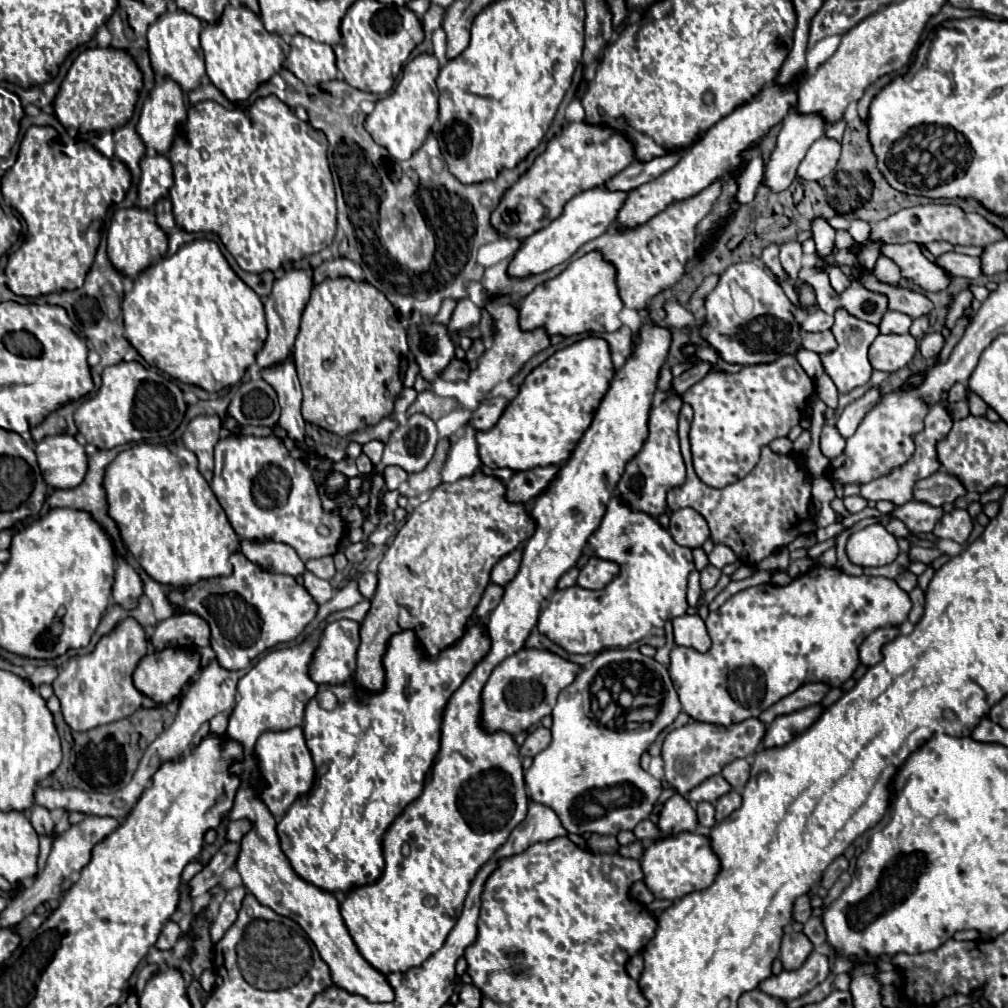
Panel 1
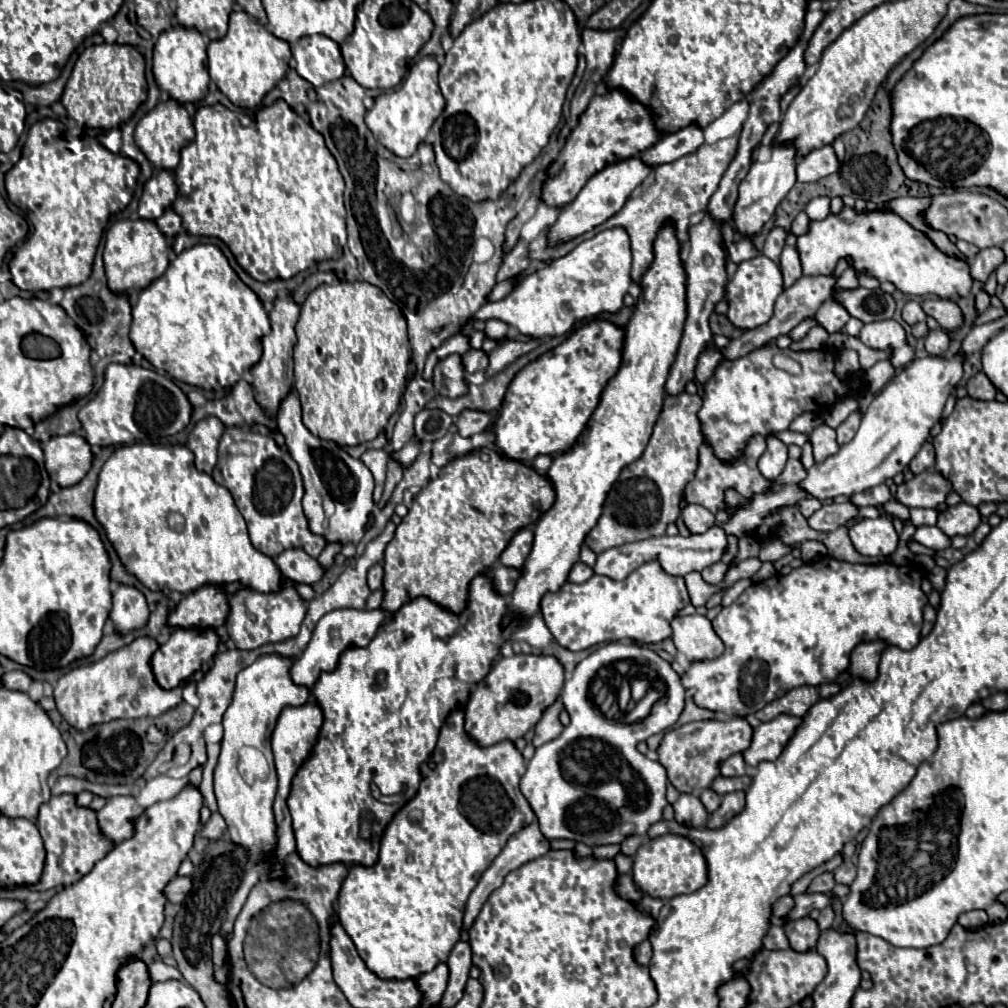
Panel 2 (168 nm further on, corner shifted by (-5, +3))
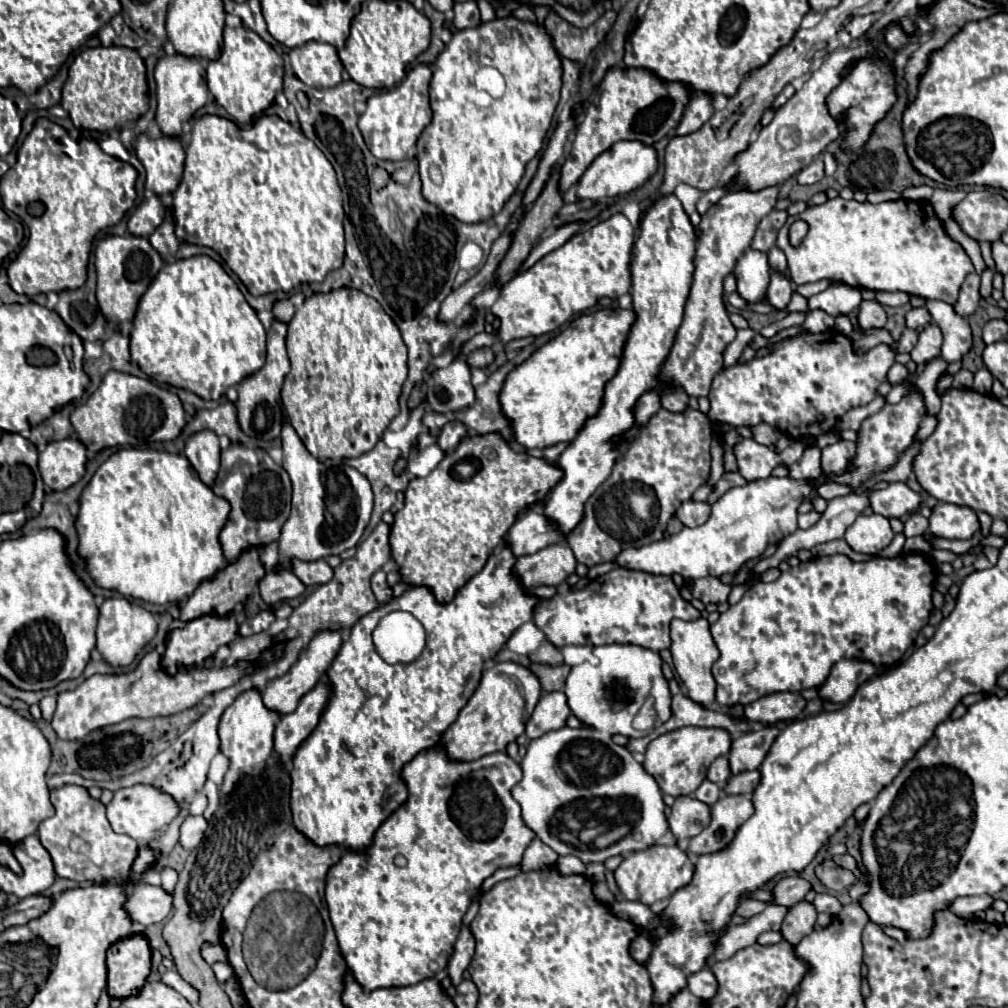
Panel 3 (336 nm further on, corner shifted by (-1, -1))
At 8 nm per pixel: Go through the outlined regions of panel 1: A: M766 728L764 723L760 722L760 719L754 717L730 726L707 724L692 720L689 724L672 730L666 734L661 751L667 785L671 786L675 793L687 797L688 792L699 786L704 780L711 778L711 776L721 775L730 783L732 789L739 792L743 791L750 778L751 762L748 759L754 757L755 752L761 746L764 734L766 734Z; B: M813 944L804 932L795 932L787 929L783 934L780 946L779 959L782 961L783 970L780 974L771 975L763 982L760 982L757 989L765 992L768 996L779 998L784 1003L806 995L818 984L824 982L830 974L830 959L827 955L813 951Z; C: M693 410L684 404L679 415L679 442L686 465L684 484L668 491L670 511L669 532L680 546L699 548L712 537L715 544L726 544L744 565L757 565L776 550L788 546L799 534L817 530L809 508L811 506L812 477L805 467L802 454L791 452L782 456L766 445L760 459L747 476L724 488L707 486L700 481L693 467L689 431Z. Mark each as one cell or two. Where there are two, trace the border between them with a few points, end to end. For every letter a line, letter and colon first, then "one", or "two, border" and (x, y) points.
A: two, border (747, 759), (742, 757), (733, 759), (720, 771), (721, 774)
B: two, border (813, 951), (796, 969), (783, 970)
C: two, border (670, 512), (685, 506), (692, 507), (703, 517), (708, 526), (710, 536)

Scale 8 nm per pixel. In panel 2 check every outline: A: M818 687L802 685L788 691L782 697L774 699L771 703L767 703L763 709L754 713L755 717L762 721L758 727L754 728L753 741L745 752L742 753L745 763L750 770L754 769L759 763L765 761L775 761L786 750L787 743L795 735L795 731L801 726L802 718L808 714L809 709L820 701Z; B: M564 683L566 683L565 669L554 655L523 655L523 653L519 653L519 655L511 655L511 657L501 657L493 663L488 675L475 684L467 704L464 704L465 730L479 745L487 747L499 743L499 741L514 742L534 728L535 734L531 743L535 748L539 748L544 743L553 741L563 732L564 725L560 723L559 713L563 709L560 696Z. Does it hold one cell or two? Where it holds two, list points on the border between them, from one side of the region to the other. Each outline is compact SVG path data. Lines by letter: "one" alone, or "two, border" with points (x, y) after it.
A: two, border (801, 718), (794, 714), (782, 713), (762, 722)
B: two, border (559, 700), (556, 700), (544, 712), (534, 727)

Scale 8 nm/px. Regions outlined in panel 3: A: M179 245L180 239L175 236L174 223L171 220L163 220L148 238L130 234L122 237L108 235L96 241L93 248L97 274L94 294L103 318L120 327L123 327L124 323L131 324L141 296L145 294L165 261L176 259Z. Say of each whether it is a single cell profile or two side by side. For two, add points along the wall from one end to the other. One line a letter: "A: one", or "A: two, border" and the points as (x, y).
A: two, border (148, 238), (151, 246), (165, 260)

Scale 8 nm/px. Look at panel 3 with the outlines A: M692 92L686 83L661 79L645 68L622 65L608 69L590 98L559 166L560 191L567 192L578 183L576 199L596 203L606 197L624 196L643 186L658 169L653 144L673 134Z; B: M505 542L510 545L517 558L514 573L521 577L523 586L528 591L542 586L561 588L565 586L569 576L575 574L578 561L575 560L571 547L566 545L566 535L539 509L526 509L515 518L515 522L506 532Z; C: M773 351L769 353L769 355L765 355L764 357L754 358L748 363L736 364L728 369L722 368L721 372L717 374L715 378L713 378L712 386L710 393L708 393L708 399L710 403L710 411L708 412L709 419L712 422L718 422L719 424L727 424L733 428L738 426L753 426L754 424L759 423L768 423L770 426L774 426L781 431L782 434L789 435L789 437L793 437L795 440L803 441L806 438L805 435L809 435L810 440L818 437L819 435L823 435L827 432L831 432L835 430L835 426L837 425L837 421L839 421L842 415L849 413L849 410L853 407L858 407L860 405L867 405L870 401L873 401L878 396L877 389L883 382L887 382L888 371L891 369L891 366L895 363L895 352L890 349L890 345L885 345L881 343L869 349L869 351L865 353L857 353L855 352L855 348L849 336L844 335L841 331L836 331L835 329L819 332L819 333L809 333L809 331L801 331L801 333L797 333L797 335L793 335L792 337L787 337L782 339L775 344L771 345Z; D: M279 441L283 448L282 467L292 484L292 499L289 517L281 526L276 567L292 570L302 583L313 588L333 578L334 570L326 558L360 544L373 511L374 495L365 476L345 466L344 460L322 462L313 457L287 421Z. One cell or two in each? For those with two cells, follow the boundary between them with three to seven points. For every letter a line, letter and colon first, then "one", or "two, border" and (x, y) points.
A: two, border (652, 146), (639, 139), (617, 140), (603, 150), (586, 167), (578, 182)
B: two, border (565, 544), (555, 543), (547, 545), (517, 558)
C: one
D: two, border (325, 559), (318, 558), (316, 560), (304, 561), (295, 558), (291, 562), (292, 569)

